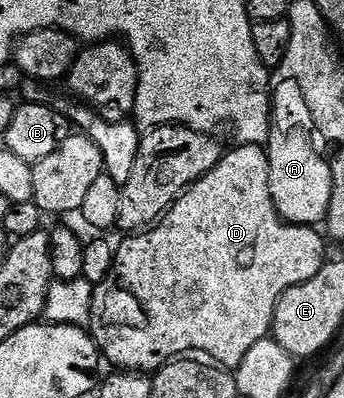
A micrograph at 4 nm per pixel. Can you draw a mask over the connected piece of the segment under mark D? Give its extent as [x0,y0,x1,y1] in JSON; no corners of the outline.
[90,144,326,375]

